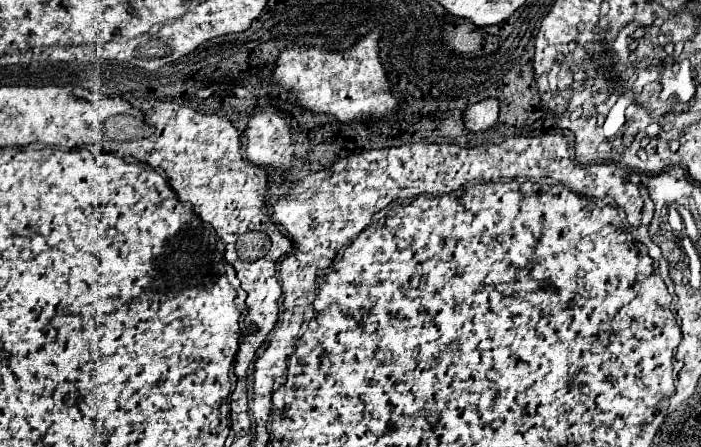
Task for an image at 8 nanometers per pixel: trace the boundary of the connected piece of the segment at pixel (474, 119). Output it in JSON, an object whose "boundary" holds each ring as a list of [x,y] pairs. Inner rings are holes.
{"boundary":[[[495,97],[471,103],[463,111],[463,123],[471,131],[485,131],[491,125],[495,125],[499,113],[499,101]]]}

